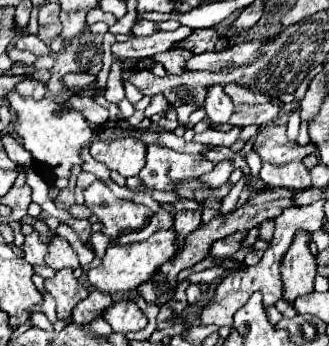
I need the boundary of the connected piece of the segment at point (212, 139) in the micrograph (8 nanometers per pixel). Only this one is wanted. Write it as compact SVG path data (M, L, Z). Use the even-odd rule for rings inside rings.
M207 128L205 132L195 134L193 140L195 142L201 142L201 144L209 144L209 146L231 146L235 140L239 140L239 134L241 134L239 128L231 128L227 132Z

